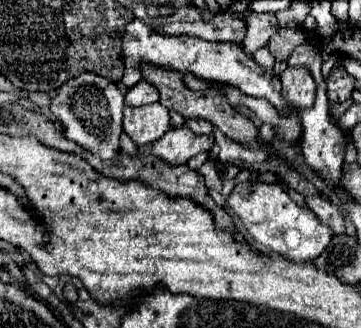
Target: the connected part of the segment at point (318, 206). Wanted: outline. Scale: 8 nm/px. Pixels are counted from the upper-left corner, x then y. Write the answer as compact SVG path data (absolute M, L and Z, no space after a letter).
M313 196L313 198L307 198L307 208L325 224L333 230L333 234L345 234L345 220L343 220L343 214L341 210L329 202L327 198L323 196Z

